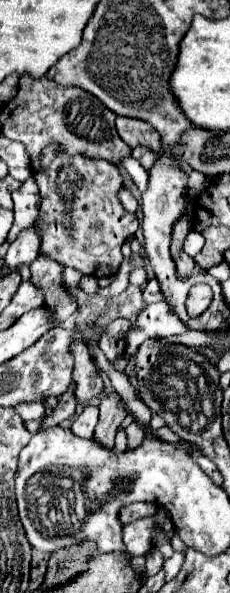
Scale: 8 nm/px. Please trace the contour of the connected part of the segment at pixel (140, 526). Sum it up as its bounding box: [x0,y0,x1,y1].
[124,511,174,557]

